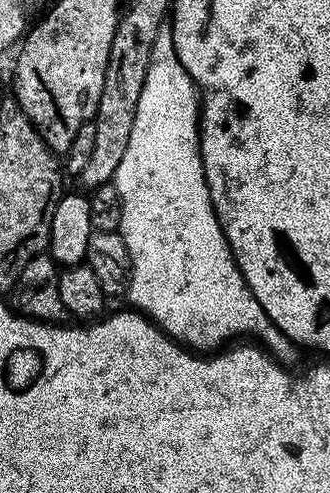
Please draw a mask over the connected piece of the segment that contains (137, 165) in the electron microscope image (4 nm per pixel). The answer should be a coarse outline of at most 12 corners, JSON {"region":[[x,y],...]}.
{"region":[[159,24],[112,185],[128,305],[194,351],[298,347],[235,264]]}

